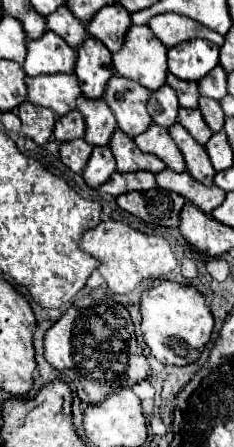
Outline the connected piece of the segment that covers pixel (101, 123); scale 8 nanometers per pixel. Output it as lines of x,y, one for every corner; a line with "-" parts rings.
77,98
77,110
85,118
85,140
91,146
107,146
111,140
111,134
117,130
115,116
111,114
111,108
103,98
91,100
91,98

